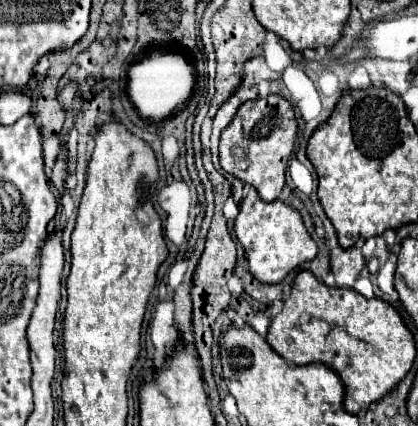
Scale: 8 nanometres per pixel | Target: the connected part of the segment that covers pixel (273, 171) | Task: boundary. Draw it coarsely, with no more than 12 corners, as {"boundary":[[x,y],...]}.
{"boundary":[[282,95],[246,101],[220,165],[276,201],[298,137]]}

